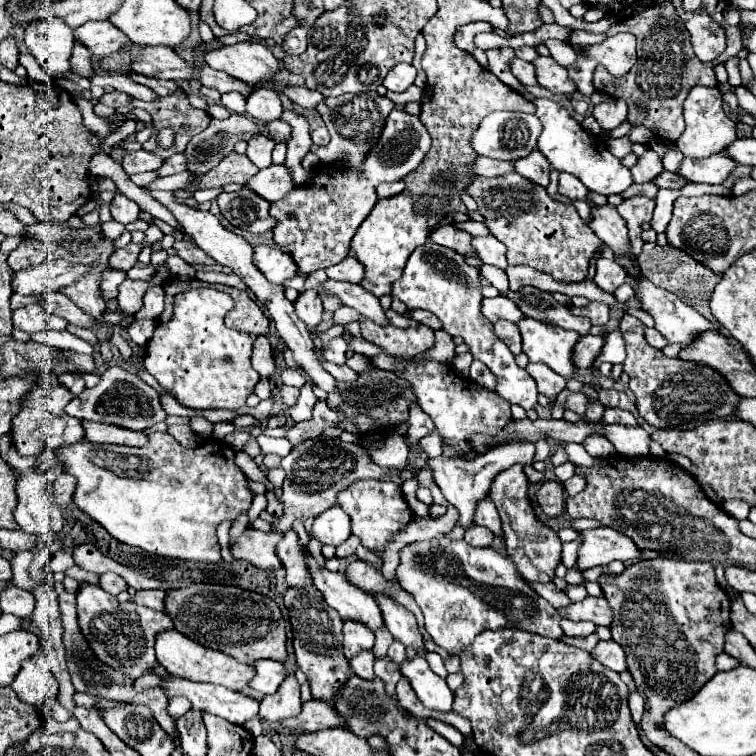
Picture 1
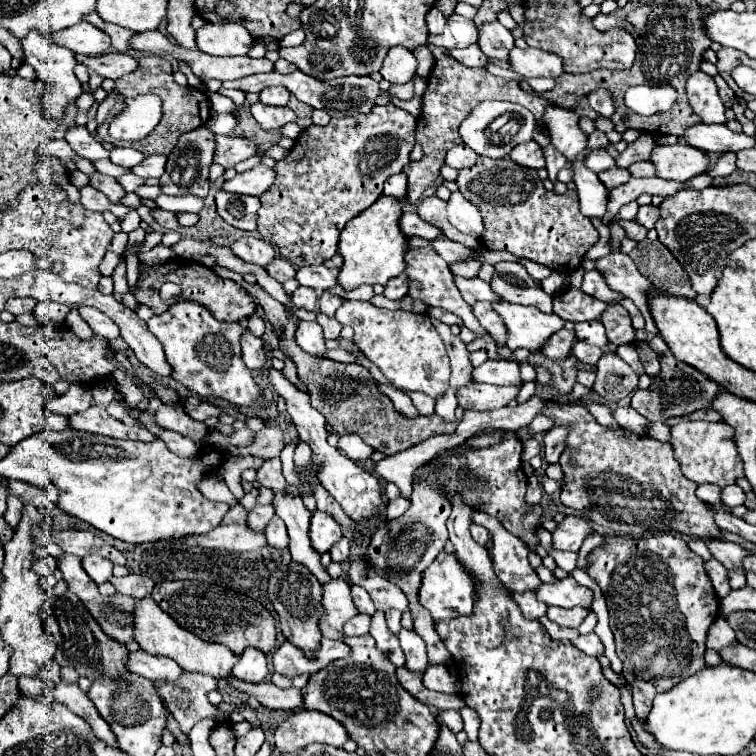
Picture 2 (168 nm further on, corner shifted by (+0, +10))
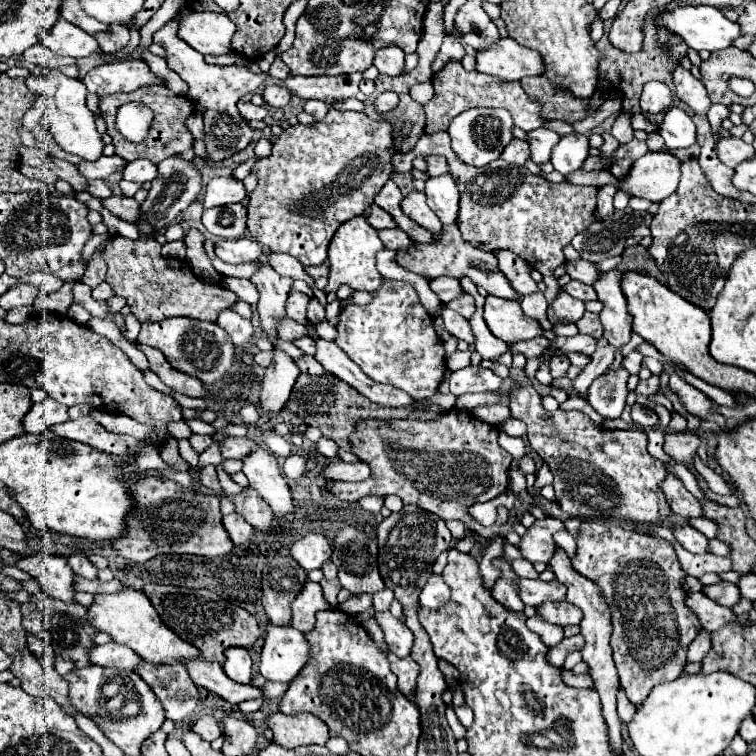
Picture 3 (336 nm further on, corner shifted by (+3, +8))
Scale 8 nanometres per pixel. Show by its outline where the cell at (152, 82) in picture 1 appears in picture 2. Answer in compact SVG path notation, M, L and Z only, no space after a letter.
M106 52L102 56L78 54L78 62L96 70L104 78L112 78L112 80L118 80L120 76L138 70L138 60L132 58L130 54L120 54L120 52Z

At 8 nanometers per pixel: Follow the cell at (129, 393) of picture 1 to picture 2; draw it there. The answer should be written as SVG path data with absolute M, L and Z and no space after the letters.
M72 384L66 394L52 398L46 406L46 412L52 414L62 414L62 416L72 416L76 412L88 410L92 406L92 390L82 384Z

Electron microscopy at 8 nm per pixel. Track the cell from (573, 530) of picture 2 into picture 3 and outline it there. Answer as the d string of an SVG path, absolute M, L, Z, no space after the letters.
M547 516L547 518L535 520L535 524L529 526L529 530L521 536L521 542L519 542L519 552L523 554L523 558L529 562L547 564L555 552L553 534L557 530L565 530L559 518Z

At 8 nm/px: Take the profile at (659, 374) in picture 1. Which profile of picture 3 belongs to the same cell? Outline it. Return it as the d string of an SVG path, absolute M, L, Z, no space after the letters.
M635 404L633 408L631 408L631 418L633 418L633 422L639 426L645 426L645 428L655 428L657 426L657 422L659 422L659 418L657 418L657 414L653 412L653 410L647 410L645 406L641 406L641 404Z

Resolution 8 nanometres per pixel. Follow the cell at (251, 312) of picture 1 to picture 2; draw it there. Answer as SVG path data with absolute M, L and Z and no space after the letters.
M174 258L162 266L150 266L144 274L144 278L138 282L140 290L134 290L138 302L148 304L154 314L162 314L168 310L170 302L160 298L160 286L164 282L176 282L182 288L182 296L184 300L196 300L202 302L204 306L210 308L210 312L222 320L222 322L240 322L244 318L250 318L256 312L256 302L254 298L246 292L246 288L242 288L238 282L230 280L230 278L220 278L218 274L214 274L210 268L194 262L194 260L184 260L184 258Z

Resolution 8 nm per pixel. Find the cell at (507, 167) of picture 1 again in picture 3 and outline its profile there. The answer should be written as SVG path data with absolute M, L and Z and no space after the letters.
M427 156L425 158L427 162L427 176L441 176L443 172L449 172L449 166L447 166L447 160L443 156Z

